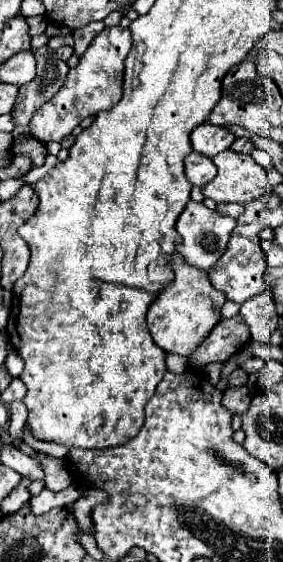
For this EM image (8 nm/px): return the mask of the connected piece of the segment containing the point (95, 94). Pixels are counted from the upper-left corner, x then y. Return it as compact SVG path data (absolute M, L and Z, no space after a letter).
M105 27L97 39L89 45L83 53L77 67L69 69L65 85L47 101L43 103L33 119L29 121L29 131L43 143L61 141L63 137L71 135L71 131L89 115L97 115L99 111L111 109L121 99L121 85L123 85L123 61L131 49L131 35L129 29L123 27Z

